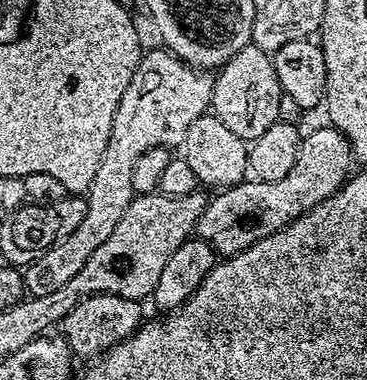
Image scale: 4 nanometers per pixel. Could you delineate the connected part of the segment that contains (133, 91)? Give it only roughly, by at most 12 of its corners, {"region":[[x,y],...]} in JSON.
{"region":[[148,49],[117,104],[77,232],[26,266],[25,290],[73,280],[131,201],[133,164],[182,147],[212,75]]}

